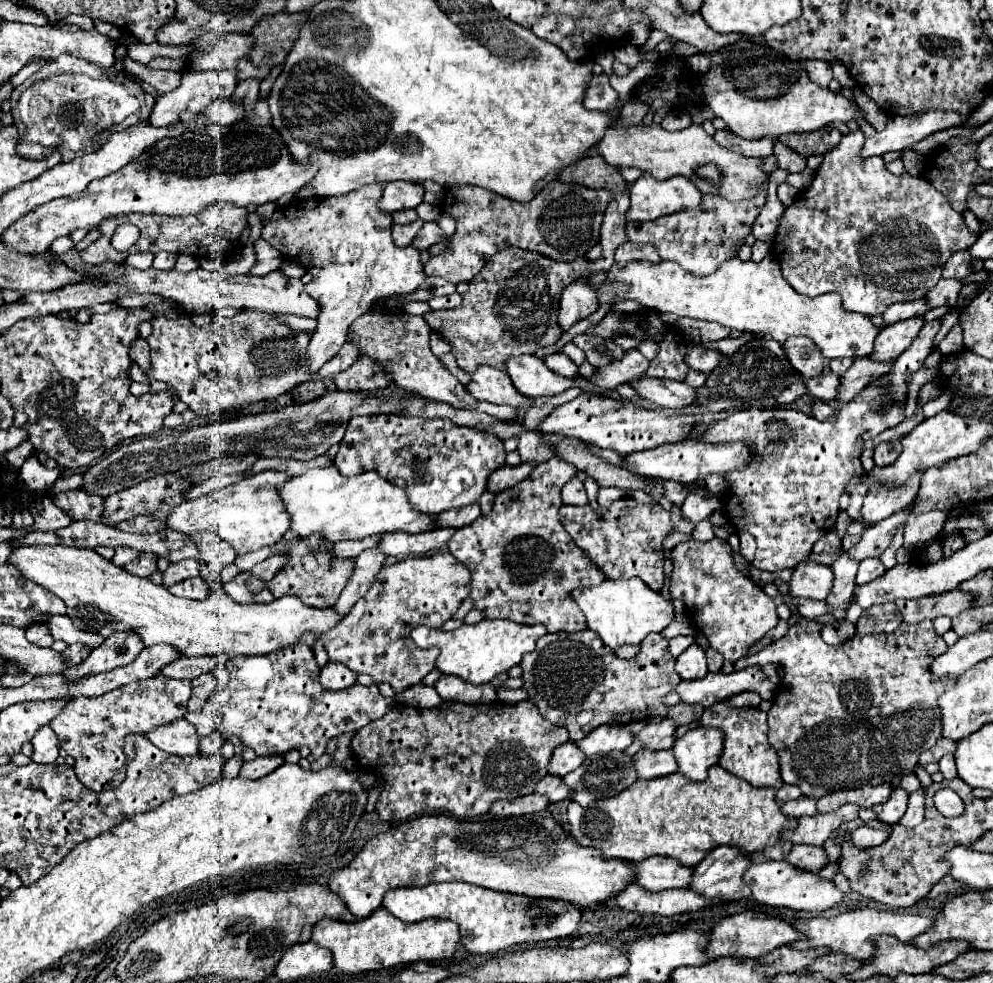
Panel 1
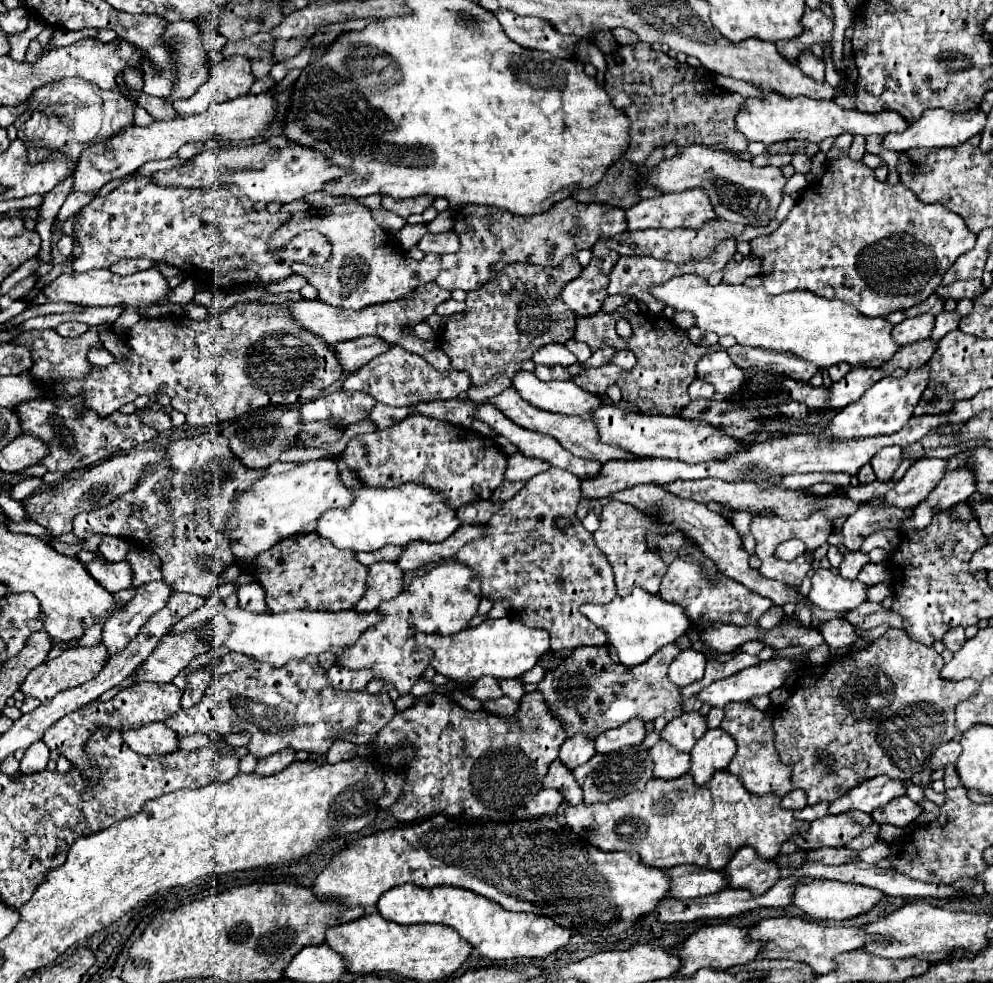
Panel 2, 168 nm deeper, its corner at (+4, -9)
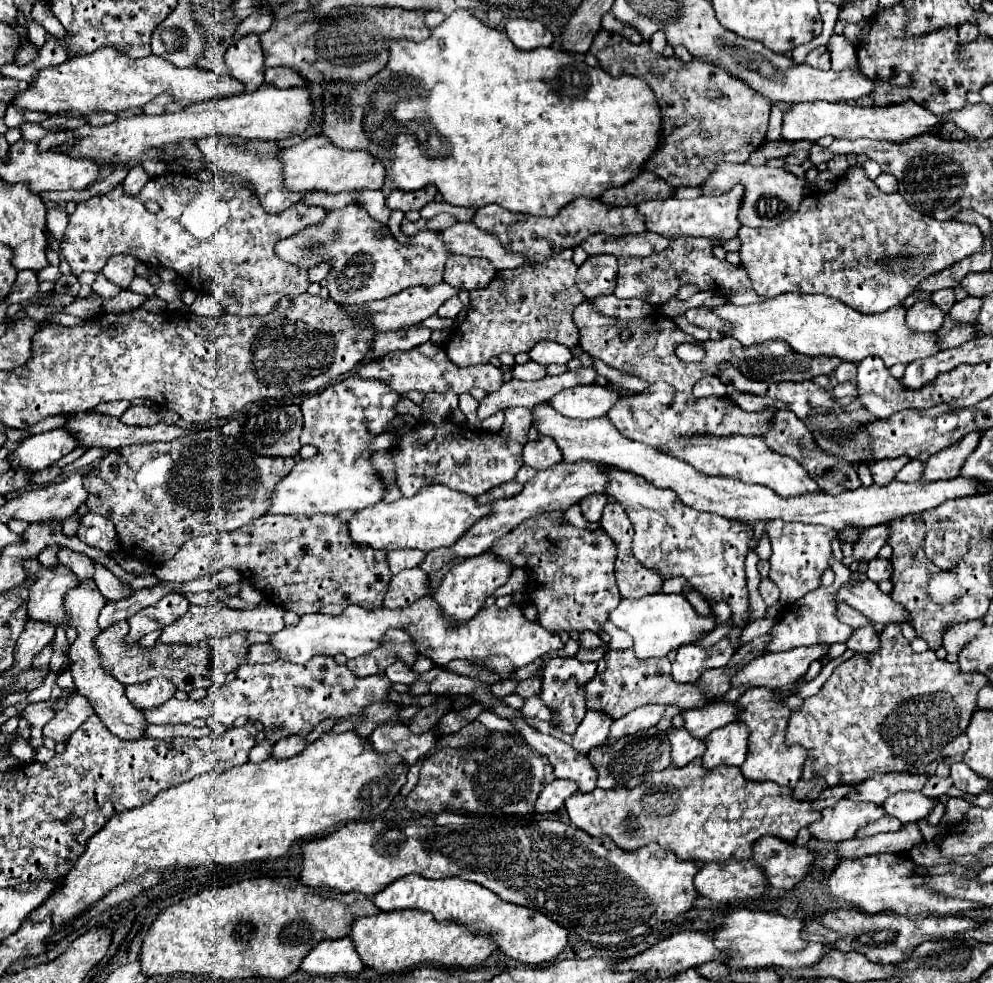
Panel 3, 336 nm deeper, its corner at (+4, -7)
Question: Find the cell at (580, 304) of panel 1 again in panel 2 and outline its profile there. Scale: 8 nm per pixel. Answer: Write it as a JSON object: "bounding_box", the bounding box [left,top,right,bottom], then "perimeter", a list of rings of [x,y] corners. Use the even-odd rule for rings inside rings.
{"bounding_box":[561,238,619,316],"perimeter":[[[605,238],[593,246],[593,258],[589,266],[583,268],[583,272],[561,292],[563,302],[577,316],[591,316],[601,310],[601,304],[607,296],[609,274],[617,260],[619,254],[605,246]]]}

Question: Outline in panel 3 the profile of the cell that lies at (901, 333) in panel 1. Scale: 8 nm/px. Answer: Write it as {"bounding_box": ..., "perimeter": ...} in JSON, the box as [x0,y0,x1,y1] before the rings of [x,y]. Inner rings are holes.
{"bounding_box":[905,300,945,334],"perimeter":[[[919,300],[907,310],[905,322],[911,332],[933,334],[941,328],[943,318],[945,318],[945,314],[939,310],[939,306],[933,306],[933,302],[929,302],[929,300]]]}

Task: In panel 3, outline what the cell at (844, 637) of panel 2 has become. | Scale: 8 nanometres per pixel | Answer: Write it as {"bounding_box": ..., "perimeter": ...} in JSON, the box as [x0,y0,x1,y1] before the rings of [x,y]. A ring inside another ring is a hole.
{"bounding_box":[845,624,879,654],"perimeter":[[[869,624],[869,626],[863,626],[863,628],[855,630],[853,636],[845,644],[847,644],[847,648],[851,648],[853,652],[859,652],[859,654],[873,652],[879,646],[879,636],[875,634],[873,624]]]}

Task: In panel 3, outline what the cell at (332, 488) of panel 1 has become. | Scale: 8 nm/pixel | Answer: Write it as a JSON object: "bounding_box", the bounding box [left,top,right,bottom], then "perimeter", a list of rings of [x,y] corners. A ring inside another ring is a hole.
{"bounding_box":[349,484,489,552],"perimeter":[[[441,484],[421,486],[421,490],[405,498],[401,496],[395,502],[383,502],[357,510],[349,520],[349,534],[355,544],[365,544],[371,548],[381,550],[399,550],[399,548],[417,548],[423,552],[451,546],[477,518],[483,518],[489,514],[489,506],[479,506],[475,498],[469,498],[467,494],[457,494],[455,490],[449,490]]]}

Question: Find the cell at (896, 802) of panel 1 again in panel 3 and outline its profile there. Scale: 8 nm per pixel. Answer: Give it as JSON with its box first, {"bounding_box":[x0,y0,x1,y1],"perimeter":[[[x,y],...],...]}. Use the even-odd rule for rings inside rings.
{"bounding_box":[883,792,935,824],"perimeter":[[[901,792],[893,794],[883,802],[883,808],[889,816],[895,816],[901,824],[923,820],[933,808],[935,798],[927,798],[921,792]]]}

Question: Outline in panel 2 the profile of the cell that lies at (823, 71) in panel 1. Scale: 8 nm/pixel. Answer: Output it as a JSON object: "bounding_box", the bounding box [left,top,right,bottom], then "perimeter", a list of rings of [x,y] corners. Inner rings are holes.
{"bounding_box":[797,52,825,80],"perimeter":[[[803,52],[799,58],[797,58],[797,66],[811,78],[815,80],[823,80],[825,76],[825,64],[821,58],[817,58],[813,52]]]}

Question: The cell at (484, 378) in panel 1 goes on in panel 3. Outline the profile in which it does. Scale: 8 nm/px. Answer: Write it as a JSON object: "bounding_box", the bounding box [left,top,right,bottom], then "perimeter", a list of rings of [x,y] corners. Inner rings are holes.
{"bounding_box":[531,404,977,530],"perimeter":[[[537,404],[531,408],[533,416],[533,428],[541,436],[551,436],[557,446],[563,452],[565,462],[577,462],[577,460],[597,460],[597,462],[609,462],[615,468],[621,468],[625,472],[633,472],[643,476],[647,482],[651,482],[657,488],[669,488],[673,490],[681,502],[721,514],[731,520],[741,520],[749,528],[755,528],[757,522],[767,522],[773,518],[785,520],[785,522],[803,522],[803,524],[823,524],[833,530],[843,530],[845,526],[859,526],[859,528],[871,528],[881,522],[889,522],[891,518],[923,512],[929,508],[939,506],[947,498],[961,498],[961,496],[973,496],[977,494],[977,484],[973,480],[965,478],[953,478],[949,482],[891,482],[887,486],[877,486],[871,484],[869,488],[857,488],[857,490],[847,490],[837,496],[827,494],[827,492],[807,492],[801,496],[791,496],[791,498],[781,498],[773,494],[771,488],[759,486],[759,484],[745,484],[741,480],[733,478],[717,478],[717,476],[707,476],[697,472],[693,466],[687,462],[681,462],[653,446],[647,446],[637,440],[625,438],[605,416],[593,418],[593,420],[569,420],[561,414],[557,414],[551,406],[547,404]]]}

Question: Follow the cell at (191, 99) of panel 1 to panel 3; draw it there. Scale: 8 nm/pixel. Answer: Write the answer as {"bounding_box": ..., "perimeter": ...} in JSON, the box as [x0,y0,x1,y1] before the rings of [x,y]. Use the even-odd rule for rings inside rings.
{"bounding_box":[225,36,265,94],"perimeter":[[[245,36],[235,46],[231,46],[225,52],[225,66],[229,68],[229,76],[245,86],[243,94],[251,94],[253,90],[257,90],[263,84],[265,72],[259,36]]]}

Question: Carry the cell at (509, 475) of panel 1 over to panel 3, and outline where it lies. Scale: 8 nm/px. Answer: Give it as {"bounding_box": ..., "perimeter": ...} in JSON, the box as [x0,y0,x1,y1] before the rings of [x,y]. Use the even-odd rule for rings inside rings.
{"bounding_box":[523,436,563,470],"perimeter":[[[539,436],[533,442],[527,442],[523,446],[523,466],[545,470],[563,460],[559,446],[549,436]]]}

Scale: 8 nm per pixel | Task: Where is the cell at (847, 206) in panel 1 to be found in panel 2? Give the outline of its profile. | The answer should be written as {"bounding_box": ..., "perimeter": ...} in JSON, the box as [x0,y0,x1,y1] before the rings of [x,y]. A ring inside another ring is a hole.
{"bounding_box":[749,154,975,318],"perimeter":[[[845,154],[829,164],[819,186],[801,192],[797,204],[777,230],[749,244],[751,252],[761,260],[759,276],[765,292],[783,294],[789,290],[811,290],[817,296],[843,300],[869,318],[885,318],[891,312],[911,308],[931,296],[953,262],[975,246],[975,238],[961,216],[941,204],[919,202],[901,182],[895,186],[879,182],[871,168]]]}

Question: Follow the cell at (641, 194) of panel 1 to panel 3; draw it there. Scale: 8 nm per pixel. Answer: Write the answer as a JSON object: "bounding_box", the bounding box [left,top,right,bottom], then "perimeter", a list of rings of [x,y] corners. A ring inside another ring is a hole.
{"bounding_box":[637,186,741,240],"perimeter":[[[741,186],[721,194],[721,196],[699,196],[695,200],[677,200],[677,198],[665,198],[665,200],[647,200],[637,204],[637,212],[643,214],[645,226],[651,232],[657,232],[665,238],[681,238],[681,236],[721,236],[725,240],[737,236],[739,220],[737,210],[741,204]]]}

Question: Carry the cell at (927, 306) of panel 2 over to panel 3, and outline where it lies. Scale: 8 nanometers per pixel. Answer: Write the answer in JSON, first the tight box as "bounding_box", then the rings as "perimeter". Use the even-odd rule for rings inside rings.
{"bounding_box":[929,288,955,312],"perimeter":[[[951,288],[933,292],[933,294],[929,296],[929,300],[931,300],[933,304],[937,304],[943,312],[949,312],[949,310],[951,310],[951,306],[955,304],[955,296],[953,296],[953,290],[951,290]]]}

